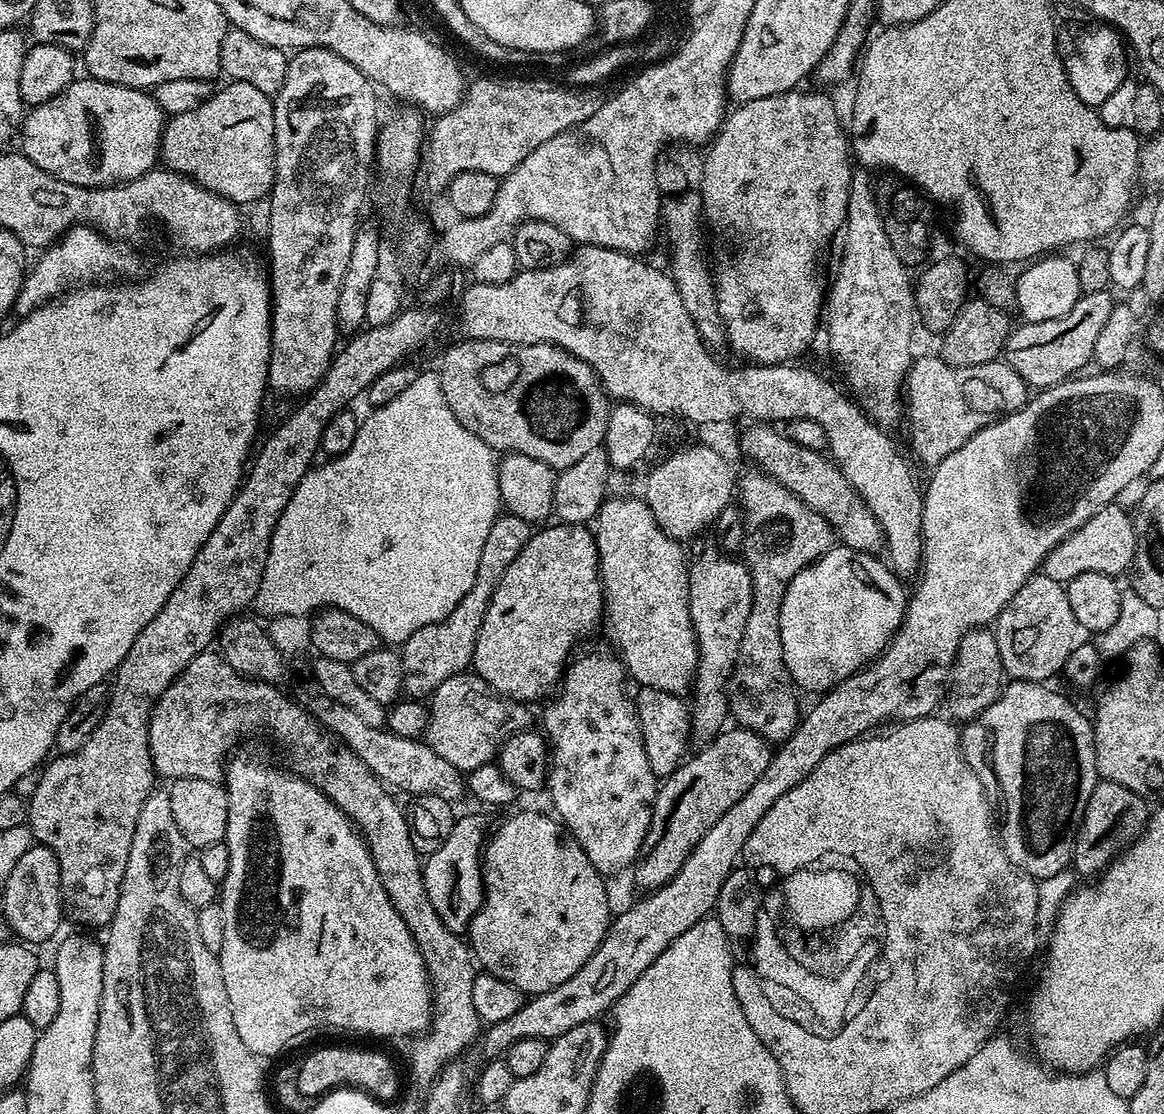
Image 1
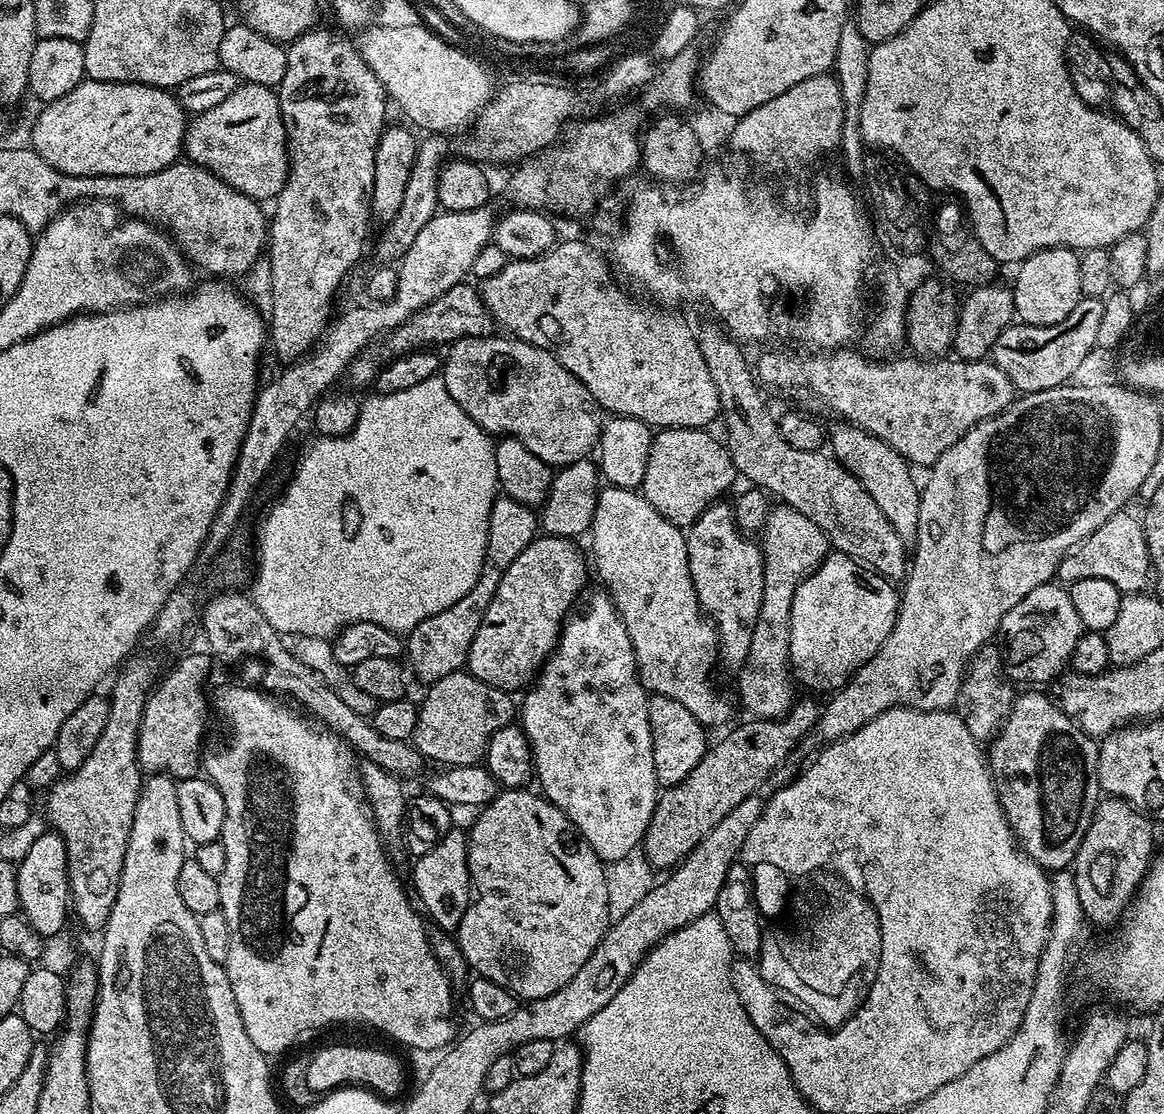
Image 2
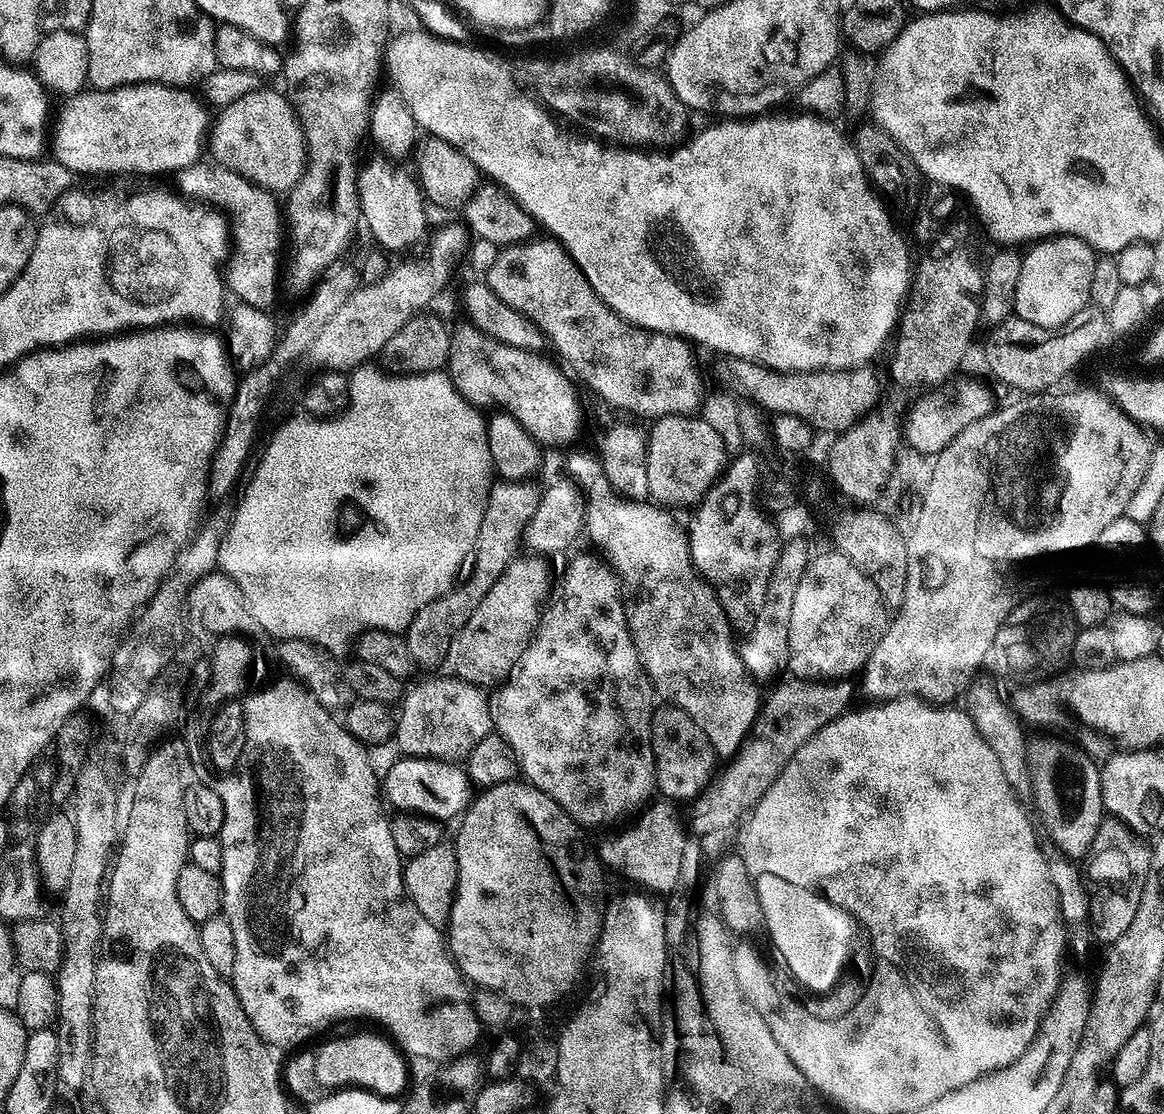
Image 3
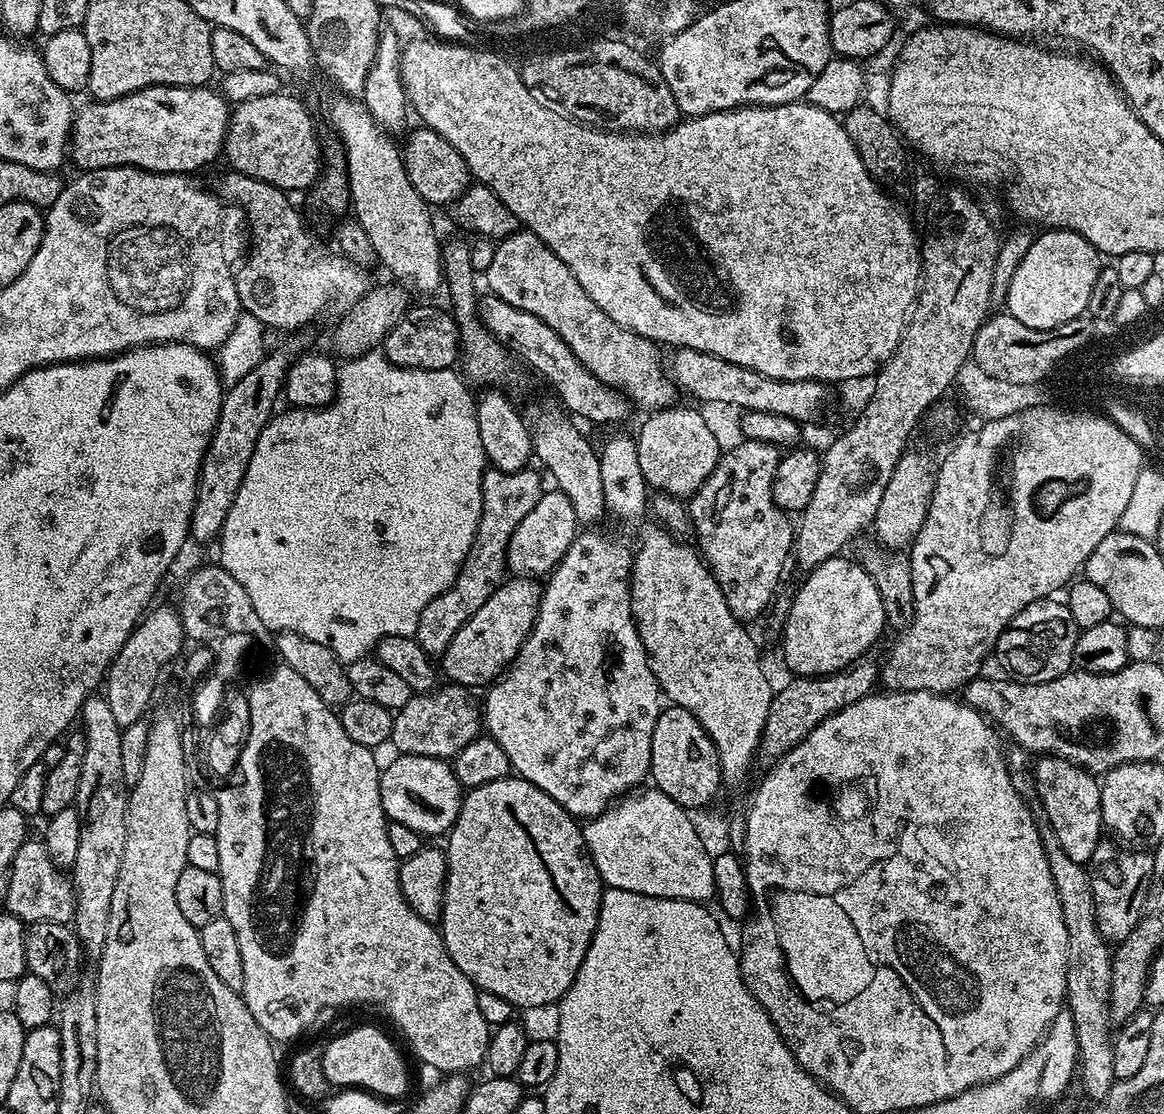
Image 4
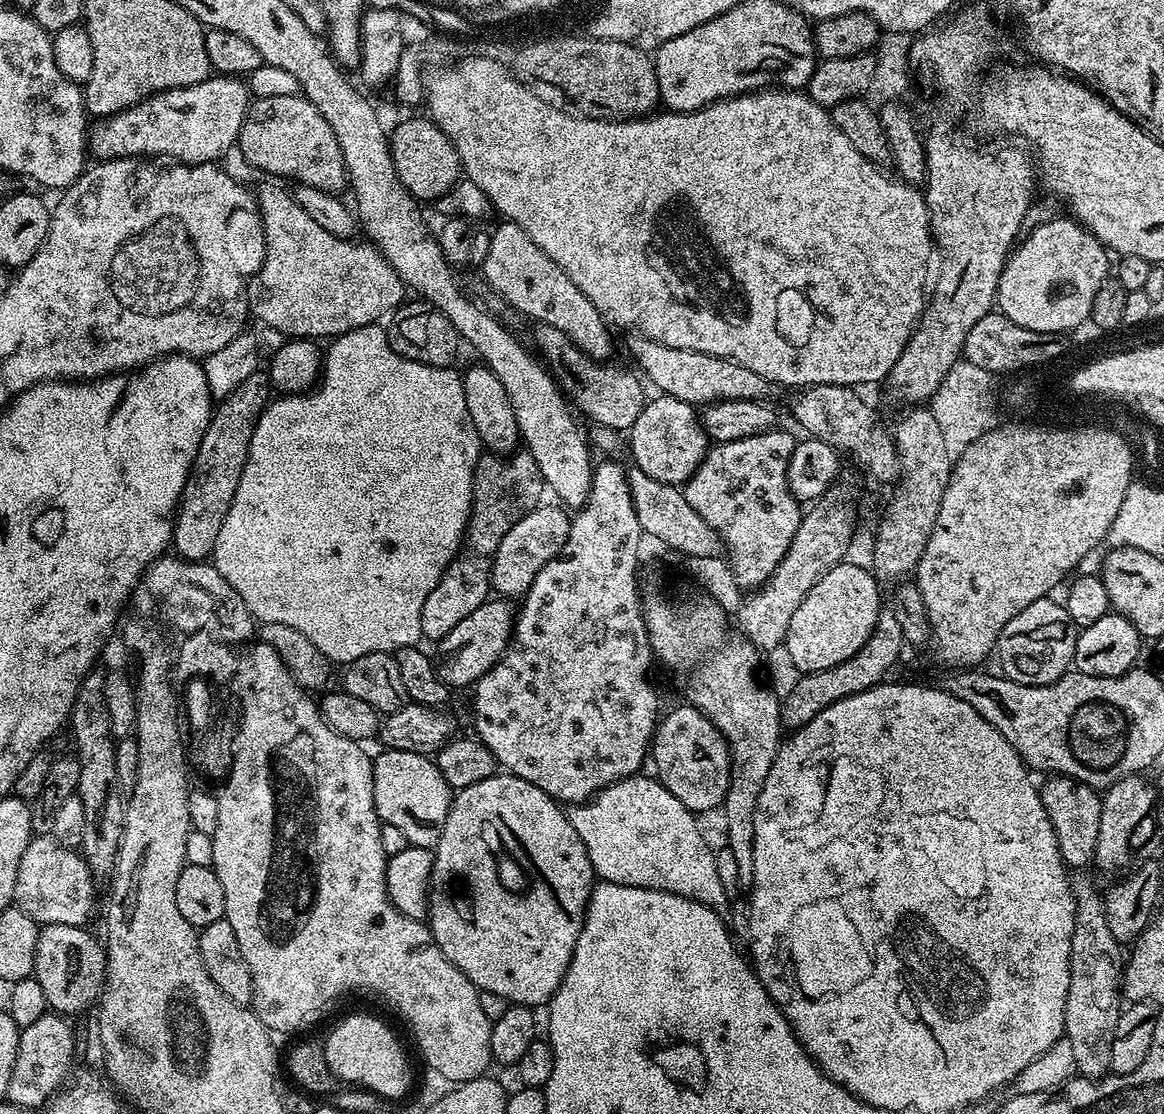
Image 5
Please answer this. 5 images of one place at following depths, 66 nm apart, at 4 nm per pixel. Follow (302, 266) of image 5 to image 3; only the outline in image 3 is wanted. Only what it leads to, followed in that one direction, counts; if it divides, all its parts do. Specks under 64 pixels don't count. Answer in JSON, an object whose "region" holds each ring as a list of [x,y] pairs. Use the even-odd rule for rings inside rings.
{"region":[[[197,162],[186,166],[182,171],[175,173],[174,180],[180,189],[179,195],[192,202],[199,202],[204,206],[211,206],[221,213],[232,215],[230,217],[230,255],[226,260],[226,267],[222,275],[229,293],[236,295],[235,299],[241,304],[249,304],[255,308],[265,310],[271,309],[271,304],[276,300],[276,284],[278,288],[278,268],[276,272],[276,263],[281,263],[282,252],[280,256],[280,240],[282,244],[282,208],[276,205],[277,197],[265,188],[260,188],[234,174],[229,168],[224,168],[221,164],[215,162]]]}

